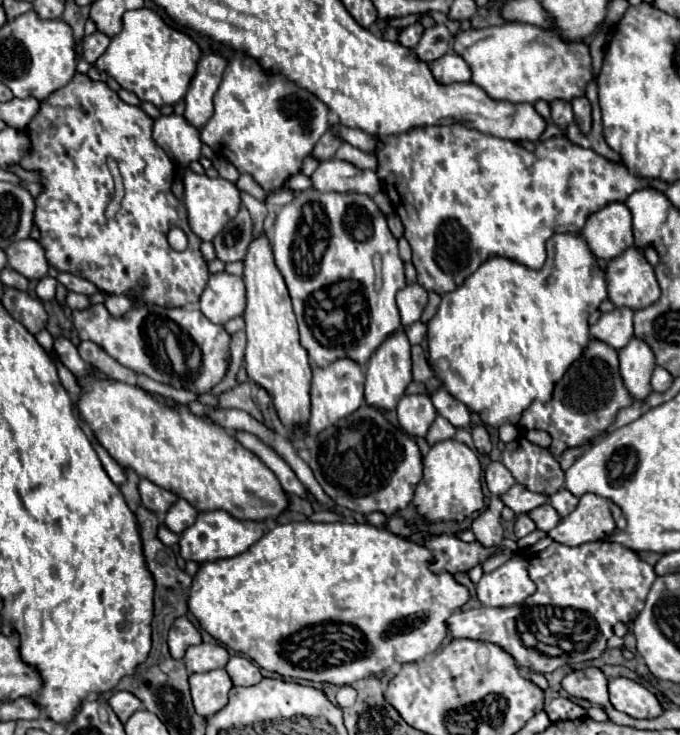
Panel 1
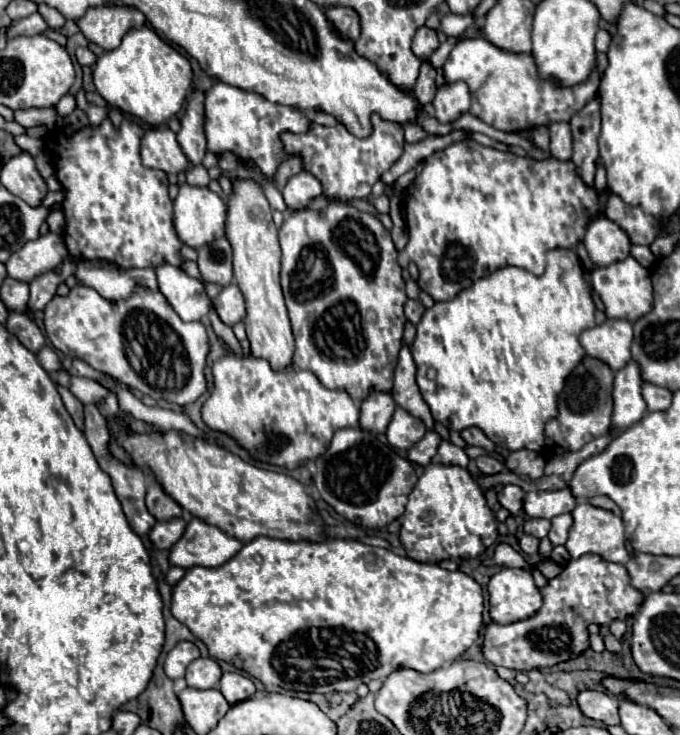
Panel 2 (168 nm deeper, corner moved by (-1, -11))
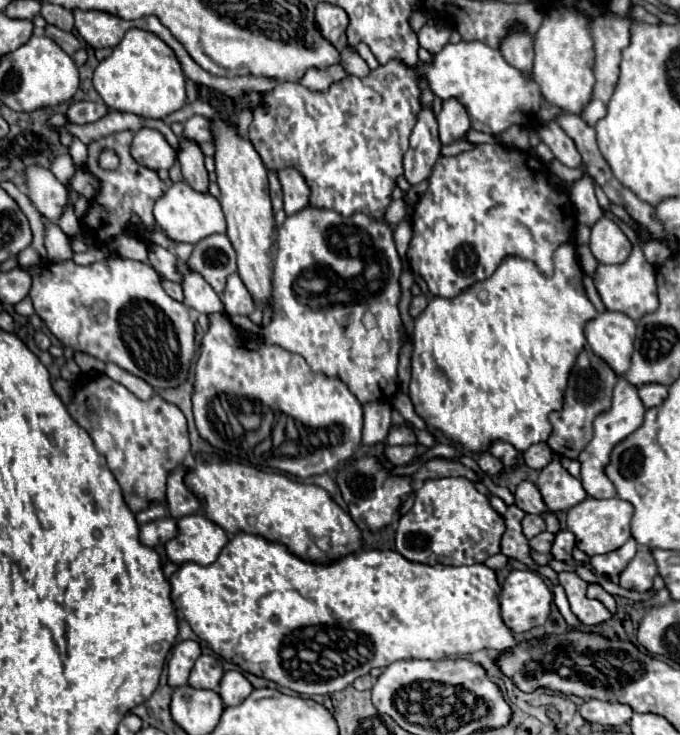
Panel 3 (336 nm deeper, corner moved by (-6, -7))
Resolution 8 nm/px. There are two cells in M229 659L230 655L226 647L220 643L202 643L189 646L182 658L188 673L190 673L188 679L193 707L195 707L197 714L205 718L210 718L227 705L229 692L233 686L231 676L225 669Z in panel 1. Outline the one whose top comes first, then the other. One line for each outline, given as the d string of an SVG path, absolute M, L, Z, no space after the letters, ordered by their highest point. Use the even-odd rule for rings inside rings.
M202 643L189 646L182 658L188 673L205 673L225 668L230 655L220 643Z
M225 668L205 673L190 673L188 679L193 707L197 714L210 718L227 705L233 681Z

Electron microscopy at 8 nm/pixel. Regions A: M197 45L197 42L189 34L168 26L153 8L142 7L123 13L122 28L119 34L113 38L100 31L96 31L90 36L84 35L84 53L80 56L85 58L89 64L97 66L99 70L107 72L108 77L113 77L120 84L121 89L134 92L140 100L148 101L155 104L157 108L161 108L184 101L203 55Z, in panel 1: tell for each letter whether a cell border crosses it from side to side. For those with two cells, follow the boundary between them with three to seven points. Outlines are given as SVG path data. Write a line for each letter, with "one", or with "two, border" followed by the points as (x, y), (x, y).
A: two, border (111, 38), (108, 46), (94, 64)

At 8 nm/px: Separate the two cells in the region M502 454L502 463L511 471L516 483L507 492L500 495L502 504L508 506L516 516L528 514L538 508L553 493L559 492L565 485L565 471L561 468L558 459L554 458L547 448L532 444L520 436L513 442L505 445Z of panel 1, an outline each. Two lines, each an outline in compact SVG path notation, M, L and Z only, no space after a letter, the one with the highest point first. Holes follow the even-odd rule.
M520 436L505 445L502 463L516 483L530 492L550 497L565 485L565 471L547 448L532 444Z
M515 483L507 492L500 495L502 504L508 506L516 516L528 514L534 508L538 508L544 502L548 501L545 495L530 492L525 486Z

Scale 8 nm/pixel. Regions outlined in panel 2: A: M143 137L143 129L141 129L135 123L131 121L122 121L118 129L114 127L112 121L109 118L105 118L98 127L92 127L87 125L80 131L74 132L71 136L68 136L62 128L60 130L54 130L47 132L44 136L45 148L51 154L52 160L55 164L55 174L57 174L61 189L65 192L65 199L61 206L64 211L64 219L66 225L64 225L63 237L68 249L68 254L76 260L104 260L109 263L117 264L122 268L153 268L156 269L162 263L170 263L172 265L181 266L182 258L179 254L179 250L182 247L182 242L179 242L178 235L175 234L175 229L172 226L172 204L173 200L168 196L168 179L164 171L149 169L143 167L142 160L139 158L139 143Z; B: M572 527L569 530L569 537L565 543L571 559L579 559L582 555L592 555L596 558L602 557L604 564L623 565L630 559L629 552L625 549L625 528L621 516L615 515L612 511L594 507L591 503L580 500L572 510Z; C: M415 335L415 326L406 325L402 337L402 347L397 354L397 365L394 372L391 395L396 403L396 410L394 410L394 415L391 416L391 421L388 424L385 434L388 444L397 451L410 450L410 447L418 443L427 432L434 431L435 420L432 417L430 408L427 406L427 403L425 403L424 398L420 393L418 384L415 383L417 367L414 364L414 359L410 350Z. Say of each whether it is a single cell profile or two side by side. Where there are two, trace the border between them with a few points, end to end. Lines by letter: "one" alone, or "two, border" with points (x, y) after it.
A: one
B: one
C: two, border (396, 406), (401, 406), (416, 416), (427, 431)

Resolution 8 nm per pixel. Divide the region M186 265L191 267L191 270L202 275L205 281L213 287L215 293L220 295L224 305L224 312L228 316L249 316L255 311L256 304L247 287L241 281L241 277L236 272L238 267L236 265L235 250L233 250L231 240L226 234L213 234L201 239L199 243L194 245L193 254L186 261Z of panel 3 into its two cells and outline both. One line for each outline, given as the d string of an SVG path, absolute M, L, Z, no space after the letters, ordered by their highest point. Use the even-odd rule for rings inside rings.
M213 234L194 245L191 258L186 261L191 270L197 271L218 295L226 287L229 275L236 273L236 254L226 234Z
M237 272L227 277L226 287L220 298L224 305L224 312L228 316L249 316L256 308L253 298Z

